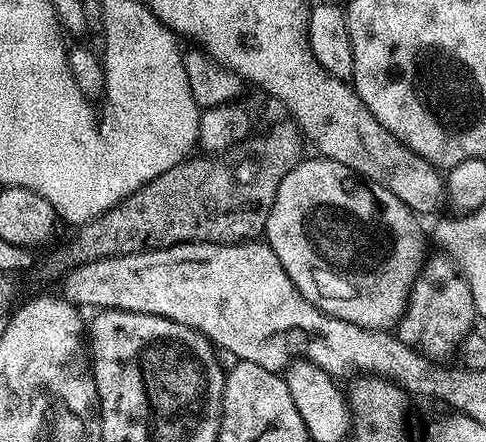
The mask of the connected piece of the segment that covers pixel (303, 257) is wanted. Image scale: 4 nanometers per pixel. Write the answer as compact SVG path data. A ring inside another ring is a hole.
M306 157L298 162L295 168L291 168L291 172L287 172L287 176L283 176L283 184L279 184L279 192L275 192L273 207L267 216L264 241L273 249L275 256L279 256L279 264L283 264L283 272L287 272L287 276L291 276L291 284L295 284L297 291L315 308L319 308L327 316L347 320L364 330L392 331L400 322L409 303L413 285L417 277L421 275L421 270L427 261L427 253L425 254L426 231L425 234L421 231L421 226L417 223L420 222L418 215L414 214L411 208L407 208L407 204L403 204L403 200L399 200L399 196L395 196L395 192L387 192L387 188L383 184L375 184L370 178L364 178L363 175L357 174L351 168L330 158L312 157Z

